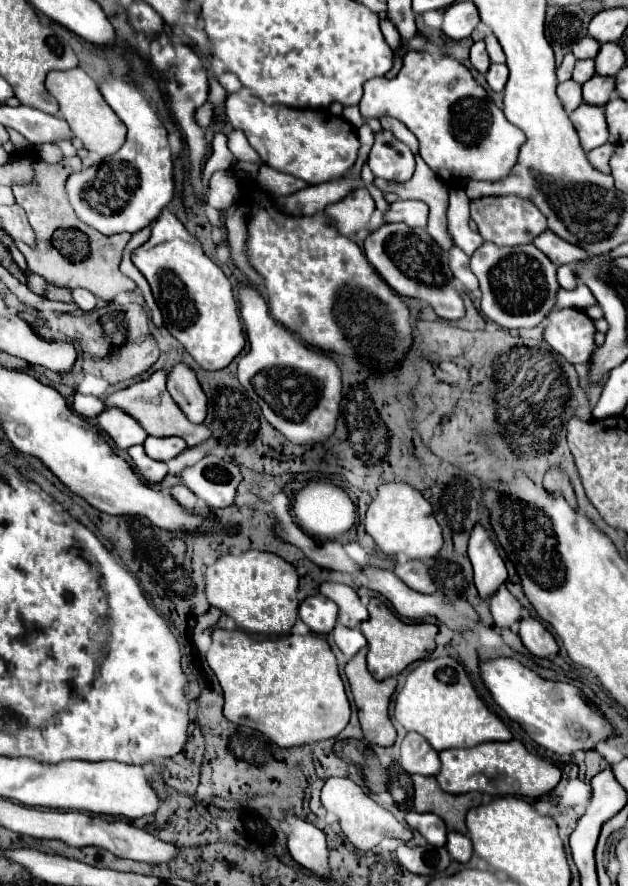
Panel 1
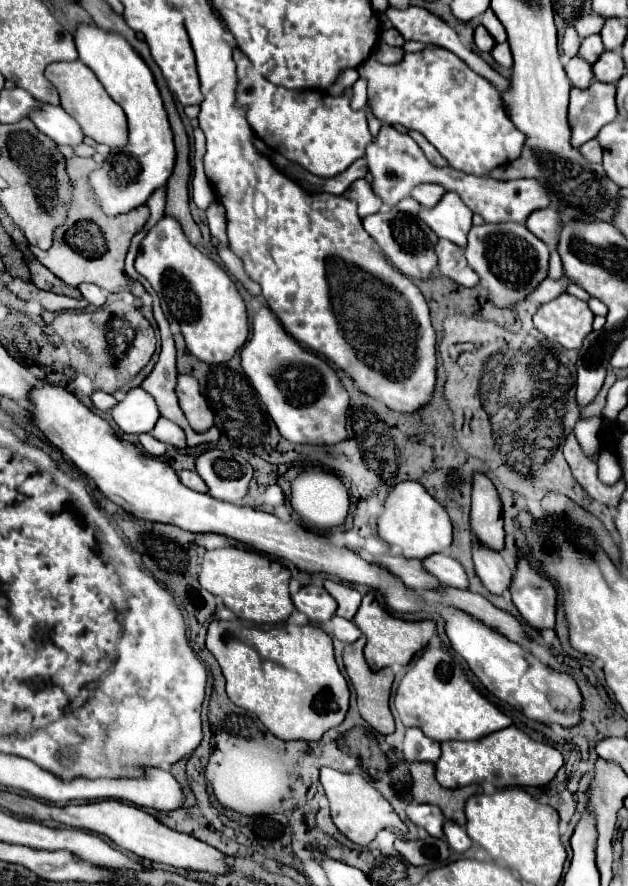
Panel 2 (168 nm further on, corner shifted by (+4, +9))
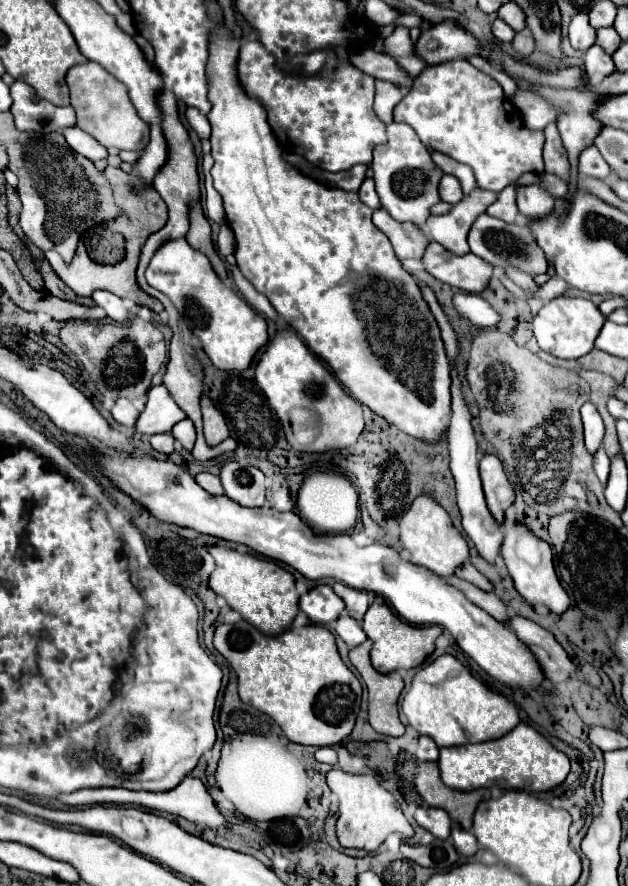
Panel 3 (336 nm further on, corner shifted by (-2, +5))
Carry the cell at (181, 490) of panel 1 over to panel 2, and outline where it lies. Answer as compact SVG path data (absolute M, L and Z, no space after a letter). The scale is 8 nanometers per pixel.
M184 470L178 474L182 484L186 484L188 488L192 490L198 490L198 492L208 492L208 486L204 484L204 480L200 480L200 476L194 472L194 470Z

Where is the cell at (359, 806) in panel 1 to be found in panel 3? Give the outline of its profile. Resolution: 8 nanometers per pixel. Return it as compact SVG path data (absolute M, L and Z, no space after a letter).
M330 770L326 774L326 782L330 790L338 796L340 802L340 816L336 824L336 834L338 840L344 848L362 848L362 850L376 850L388 834L400 832L406 838L414 834L410 822L404 818L400 804L396 798L378 784L374 776L358 776L358 774L348 774L342 770Z

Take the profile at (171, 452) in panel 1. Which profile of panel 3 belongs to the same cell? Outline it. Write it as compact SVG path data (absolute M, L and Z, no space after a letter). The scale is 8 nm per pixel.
M186 418L186 420L180 420L180 422L174 424L174 428L172 428L172 436L174 436L186 450L192 450L194 440L196 440L194 424L192 424L188 418Z

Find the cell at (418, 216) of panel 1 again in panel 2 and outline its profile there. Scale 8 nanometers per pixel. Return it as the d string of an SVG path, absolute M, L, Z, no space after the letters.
M420 184L418 188L414 188L412 198L416 198L424 208L432 208L440 202L440 198L444 194L446 194L446 190L440 184Z

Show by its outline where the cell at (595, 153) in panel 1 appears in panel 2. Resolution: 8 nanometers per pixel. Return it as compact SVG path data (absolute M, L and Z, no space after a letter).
M590 140L590 142L586 142L586 144L582 144L580 146L580 154L586 158L586 160L590 160L590 162L602 162L602 150L600 150L600 144L596 142L596 140Z

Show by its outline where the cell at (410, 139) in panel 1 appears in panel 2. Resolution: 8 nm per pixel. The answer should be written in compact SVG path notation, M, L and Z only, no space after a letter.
M410 130L410 136L418 142L418 146L422 148L422 152L424 152L424 156L434 164L434 166L448 166L448 162L438 154L438 150L434 150L422 136L420 136L420 132L414 132L414 130Z

